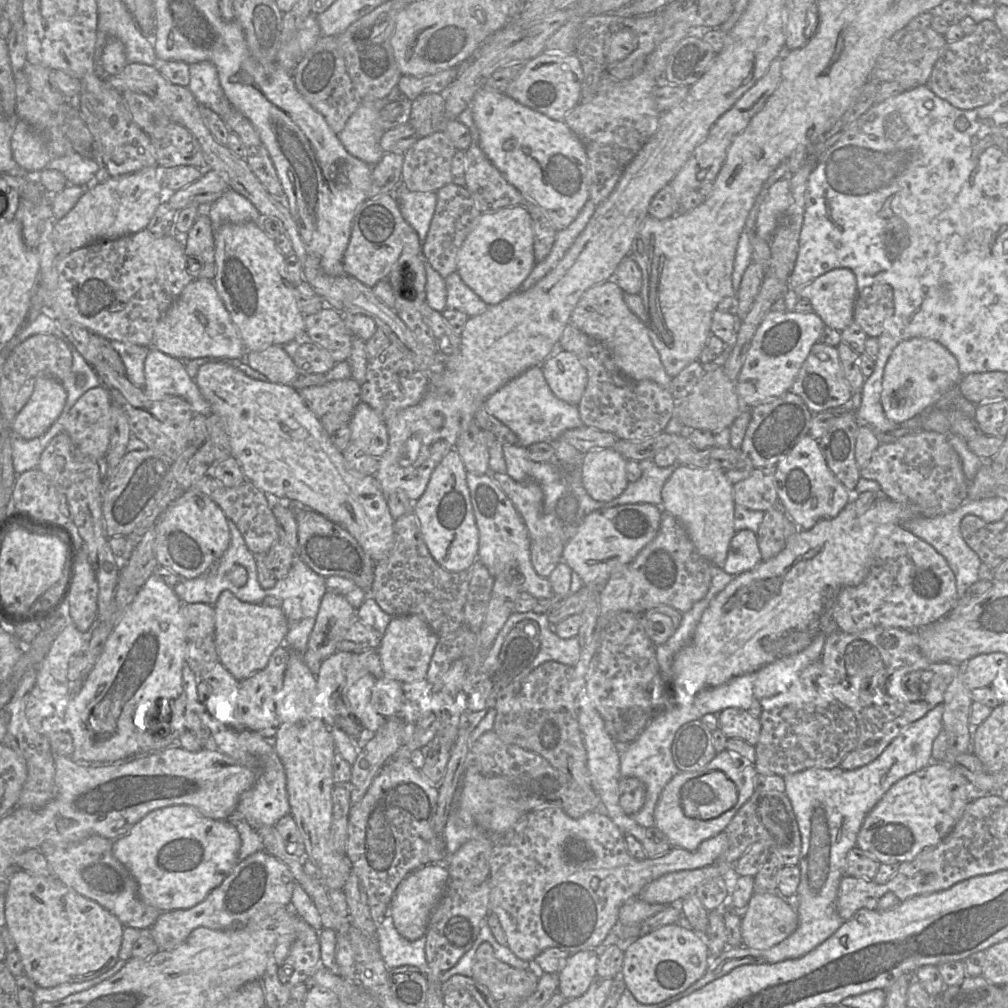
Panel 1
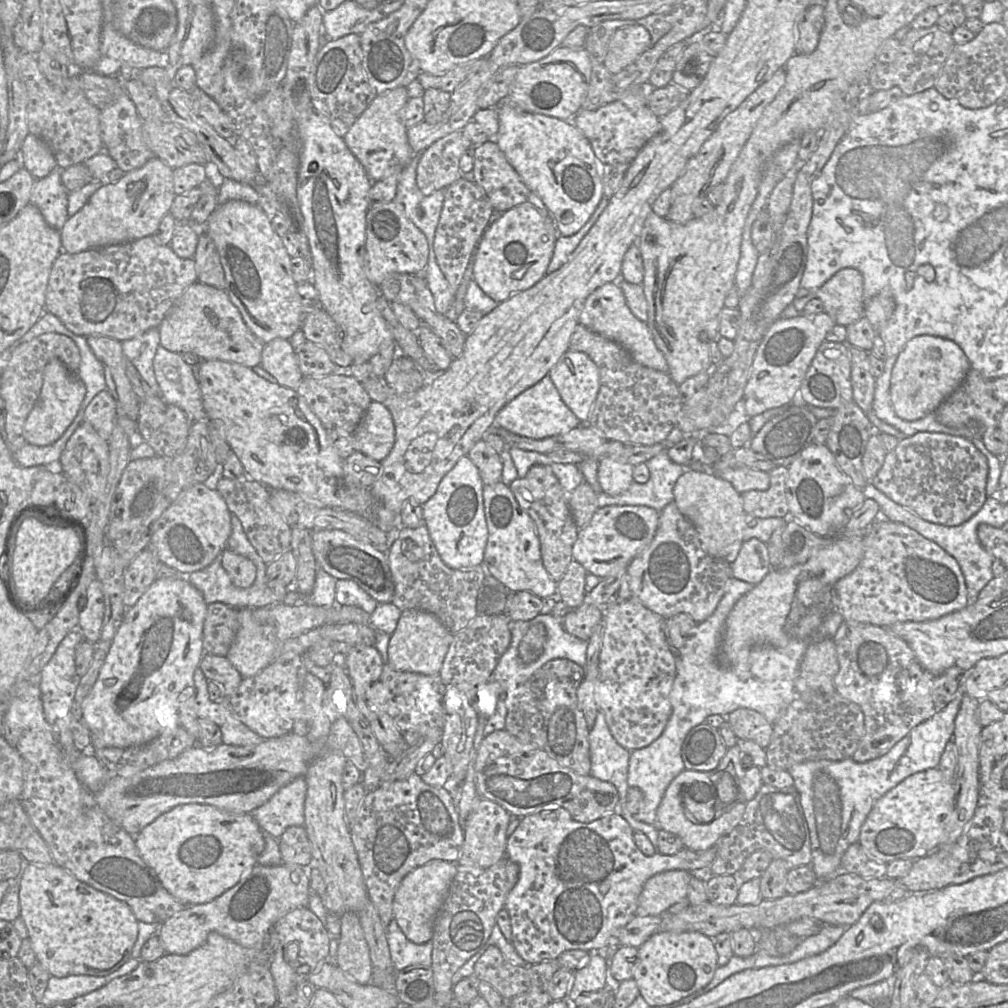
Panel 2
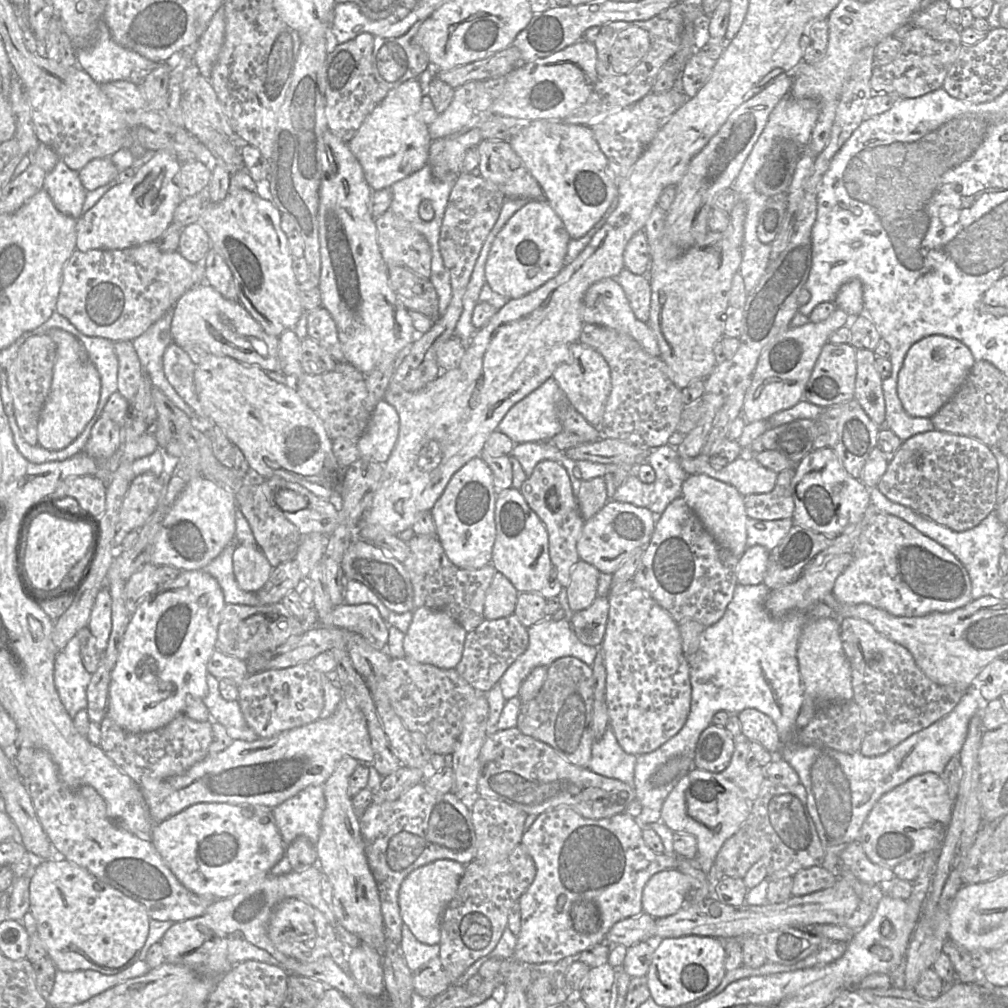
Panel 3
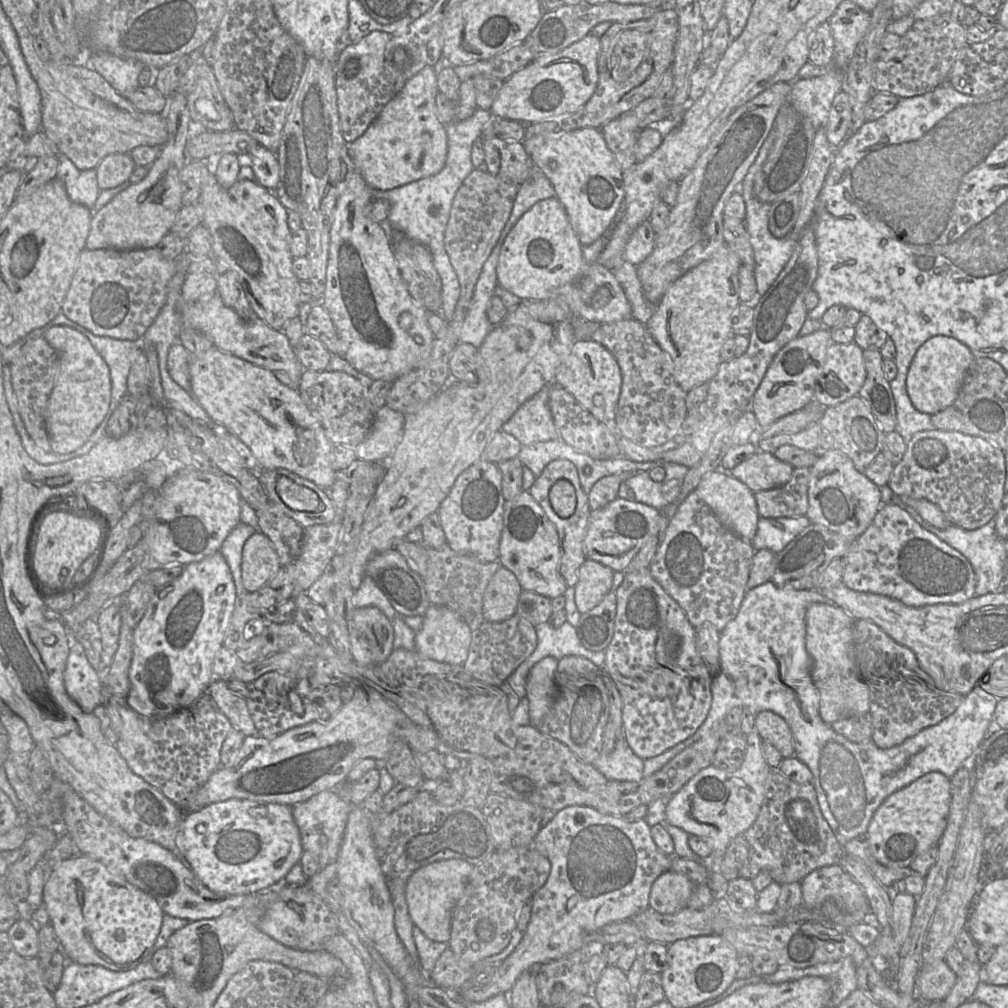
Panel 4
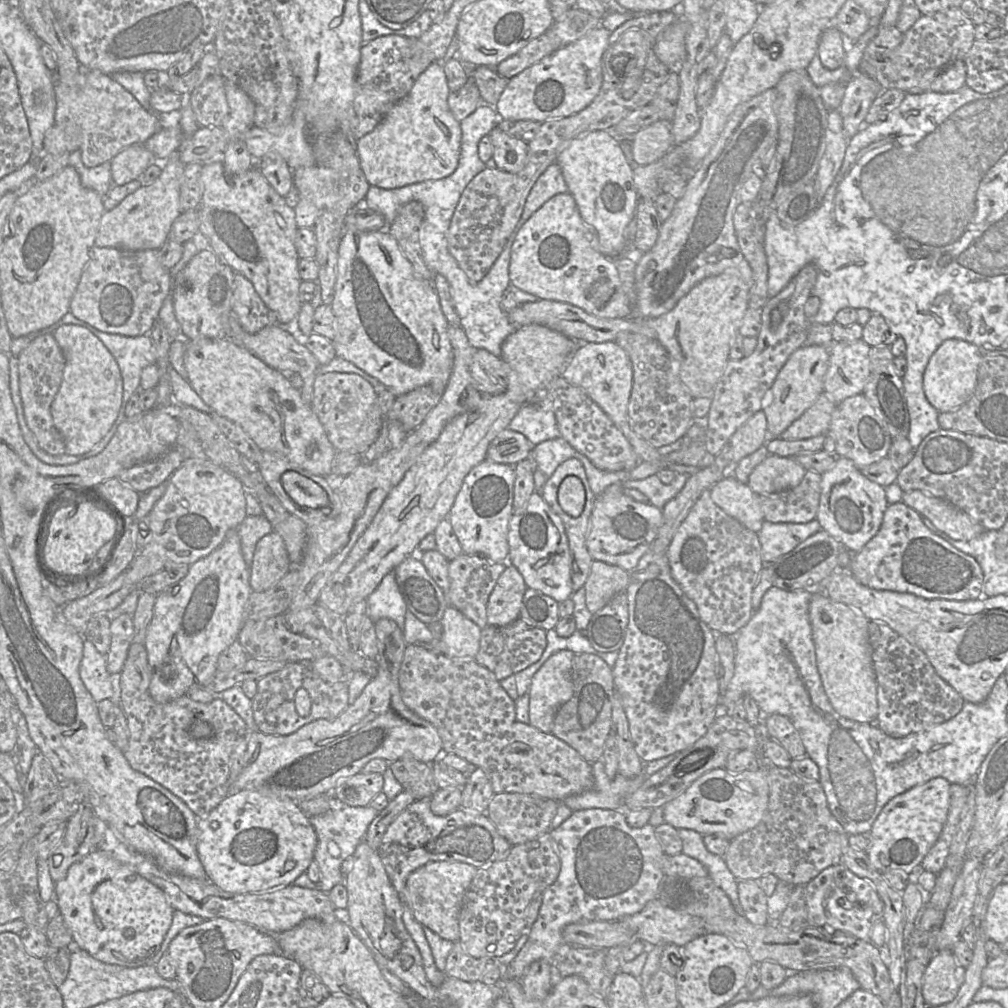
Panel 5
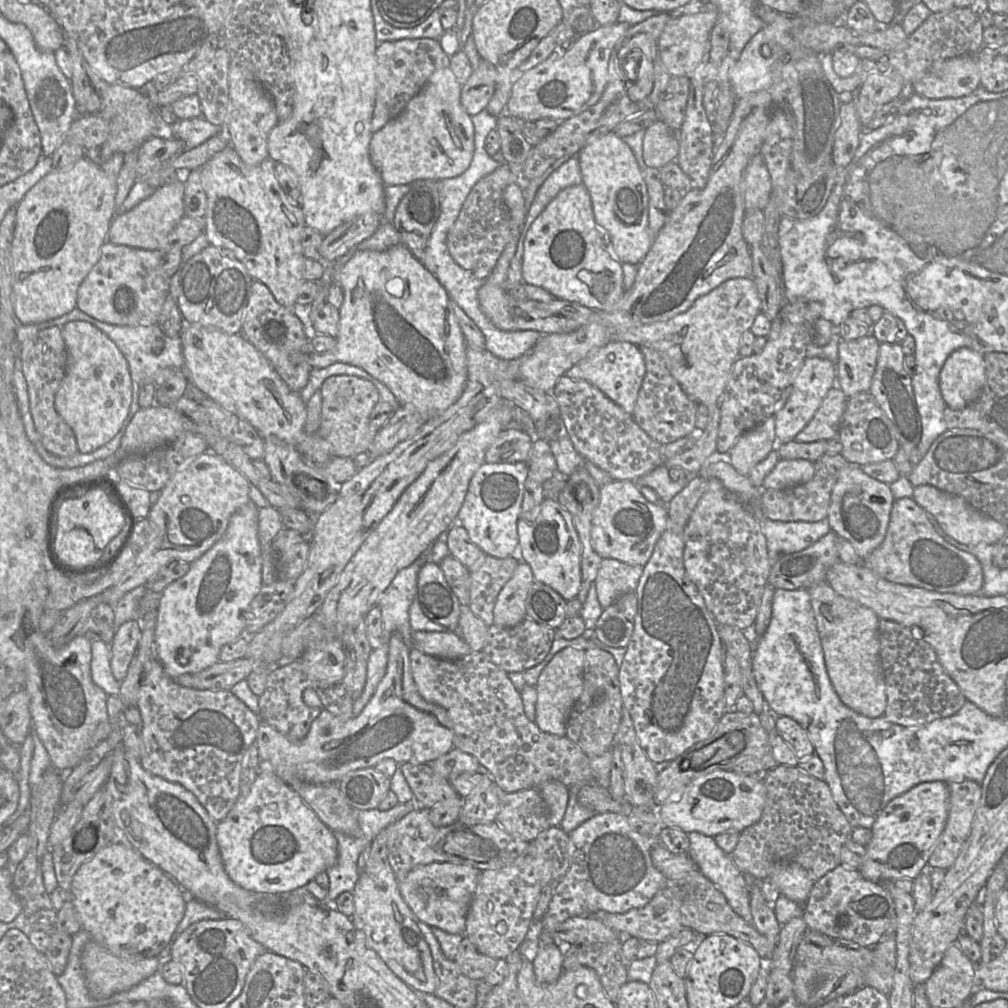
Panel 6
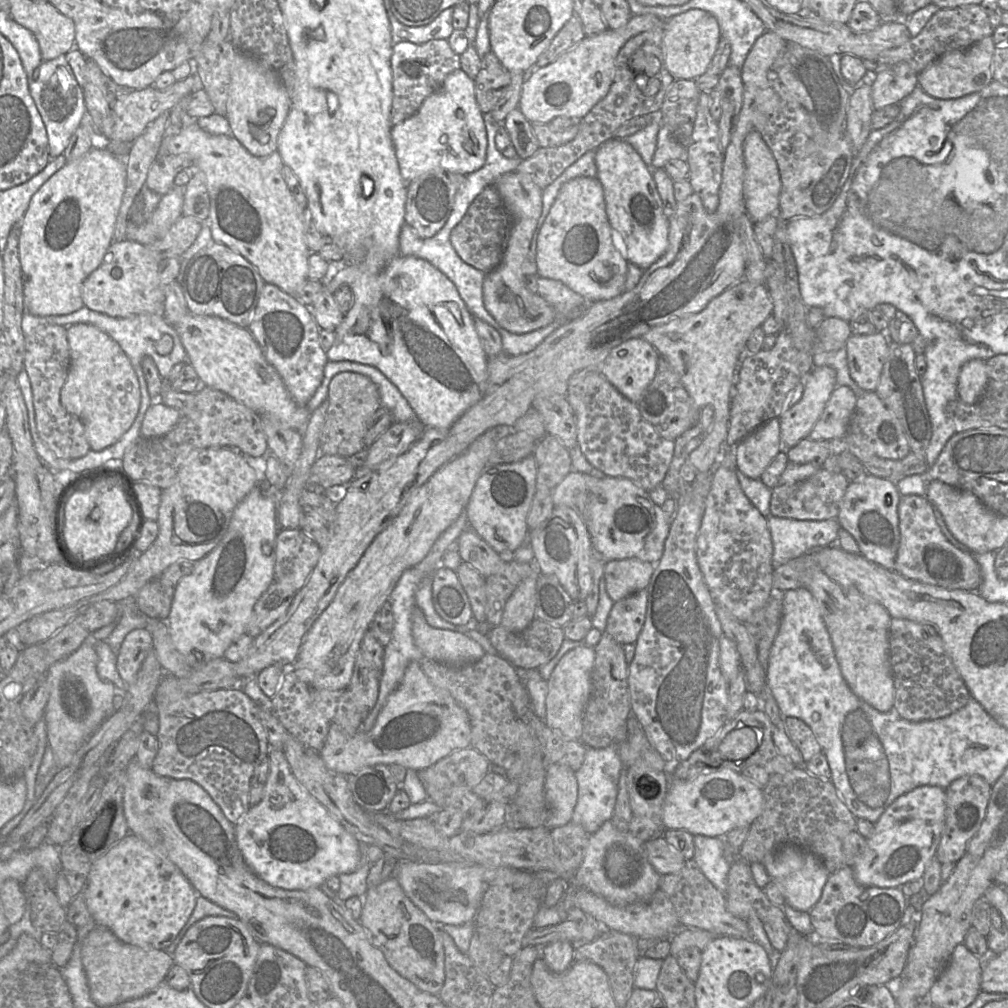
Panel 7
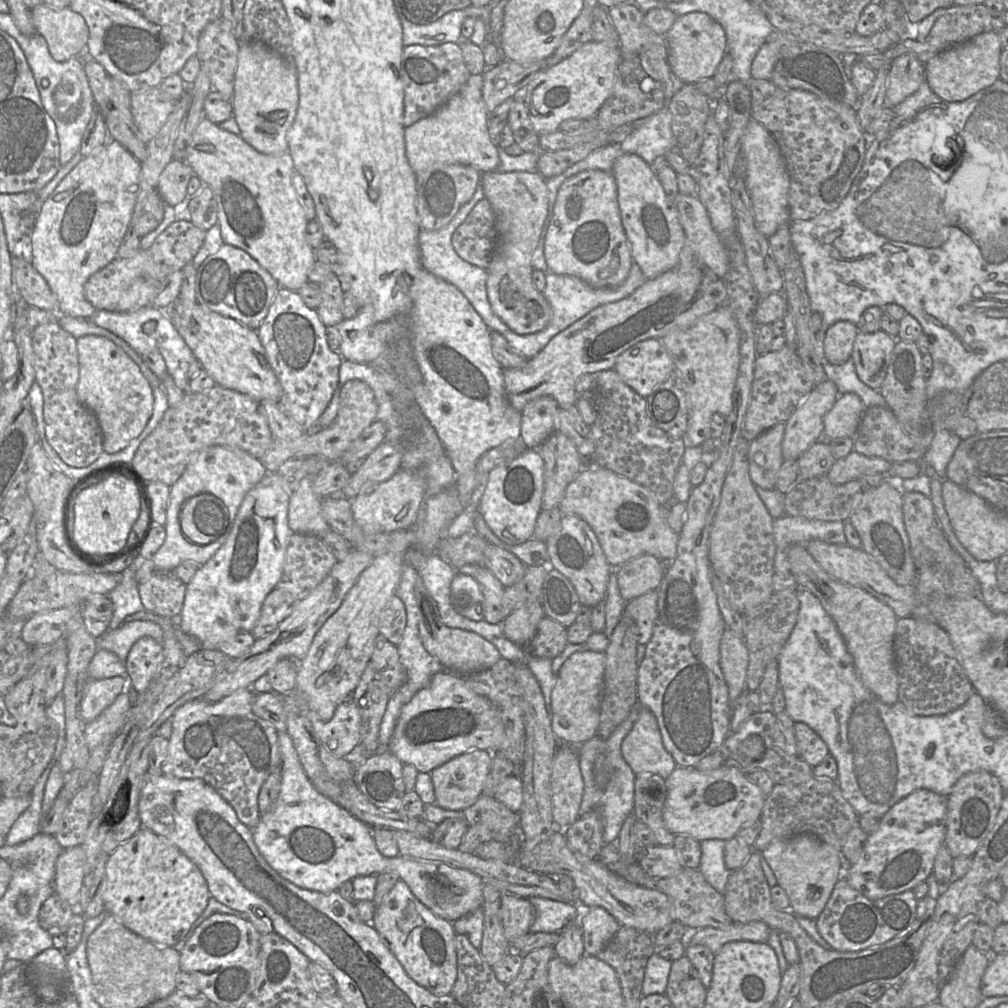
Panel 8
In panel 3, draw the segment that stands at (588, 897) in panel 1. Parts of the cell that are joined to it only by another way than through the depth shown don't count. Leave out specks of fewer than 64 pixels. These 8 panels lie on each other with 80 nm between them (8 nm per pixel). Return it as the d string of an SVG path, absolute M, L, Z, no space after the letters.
M561 806L536 815L523 833L520 843L532 857L536 866L536 875L531 885L517 902L520 908L521 928L517 935L517 942L512 958L531 966L548 962L558 962L560 960L571 960L579 953L604 943L606 934L615 923L642 914L642 893L648 880L654 874L663 870L676 869L681 859L685 859L676 854L655 853L645 844L642 832L643 829L637 824L636 820L624 813L602 819L588 819L582 817L569 806Z

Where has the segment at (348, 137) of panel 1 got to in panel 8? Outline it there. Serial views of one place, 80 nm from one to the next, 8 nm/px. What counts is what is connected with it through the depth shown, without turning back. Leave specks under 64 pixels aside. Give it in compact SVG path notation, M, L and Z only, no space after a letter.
M471 75L460 91L433 114L405 127L406 157L416 174L434 164L467 165L481 173L496 170L499 164L498 147L491 141L488 130L490 112L481 89L482 75Z

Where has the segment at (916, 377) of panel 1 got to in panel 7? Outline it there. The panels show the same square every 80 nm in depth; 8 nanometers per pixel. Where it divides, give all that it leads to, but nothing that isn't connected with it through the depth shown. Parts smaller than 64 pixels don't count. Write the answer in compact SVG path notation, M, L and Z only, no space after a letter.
M973 359L965 363L959 373L958 398L967 403L977 402L987 385L986 363L982 359Z

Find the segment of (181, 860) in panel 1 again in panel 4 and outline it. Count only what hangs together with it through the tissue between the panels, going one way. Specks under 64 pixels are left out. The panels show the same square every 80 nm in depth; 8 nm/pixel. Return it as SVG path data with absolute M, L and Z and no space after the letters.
M232 798L184 814L176 836L178 856L217 894L251 895L274 888L303 854L291 806Z

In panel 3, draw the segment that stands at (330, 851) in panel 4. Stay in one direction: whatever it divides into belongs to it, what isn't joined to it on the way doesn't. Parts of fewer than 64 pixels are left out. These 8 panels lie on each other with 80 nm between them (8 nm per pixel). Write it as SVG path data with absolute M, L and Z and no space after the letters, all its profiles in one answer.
M309 786L272 808L275 824L284 843L288 845L298 836L305 836L315 844L319 838L325 805L323 787Z

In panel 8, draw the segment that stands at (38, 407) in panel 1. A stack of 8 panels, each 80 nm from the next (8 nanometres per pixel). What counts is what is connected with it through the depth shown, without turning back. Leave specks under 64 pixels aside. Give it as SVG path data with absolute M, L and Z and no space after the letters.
M96 335L76 339L79 359L77 395L96 416L103 435L103 450L116 453L137 438L154 407L153 389L138 365L114 342Z

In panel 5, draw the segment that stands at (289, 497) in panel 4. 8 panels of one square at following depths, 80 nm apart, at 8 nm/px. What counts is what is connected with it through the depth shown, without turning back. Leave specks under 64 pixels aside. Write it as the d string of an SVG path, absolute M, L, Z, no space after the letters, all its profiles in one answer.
M284 472L281 476L281 484L286 494L299 506L321 508L327 505L324 489L298 472Z

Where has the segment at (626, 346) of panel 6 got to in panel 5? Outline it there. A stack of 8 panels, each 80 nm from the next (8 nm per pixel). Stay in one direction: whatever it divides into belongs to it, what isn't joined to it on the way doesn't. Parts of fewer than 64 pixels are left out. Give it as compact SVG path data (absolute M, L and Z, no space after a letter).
M614 341L580 342L575 347L560 376L568 383L581 388L605 412L614 425L623 433L641 461L668 461L680 465L698 466L706 455L705 447L703 445L693 445L693 442L679 451L660 455L656 448L638 437L630 429L627 412L633 386L633 370L626 352Z

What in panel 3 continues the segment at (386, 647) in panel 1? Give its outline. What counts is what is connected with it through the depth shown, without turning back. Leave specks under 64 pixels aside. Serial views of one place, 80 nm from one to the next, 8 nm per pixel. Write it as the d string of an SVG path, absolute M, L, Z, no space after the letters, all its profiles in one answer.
M416 607L412 612L410 626L404 634L404 657L441 669L455 669L462 657L467 631L444 611L428 607Z

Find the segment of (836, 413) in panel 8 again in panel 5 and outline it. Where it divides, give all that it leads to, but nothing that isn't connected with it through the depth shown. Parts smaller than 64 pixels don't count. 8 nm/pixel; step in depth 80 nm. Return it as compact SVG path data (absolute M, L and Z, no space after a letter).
M822 393L810 408L776 438L802 440L819 435L825 436L836 405L837 403L832 402L825 393Z

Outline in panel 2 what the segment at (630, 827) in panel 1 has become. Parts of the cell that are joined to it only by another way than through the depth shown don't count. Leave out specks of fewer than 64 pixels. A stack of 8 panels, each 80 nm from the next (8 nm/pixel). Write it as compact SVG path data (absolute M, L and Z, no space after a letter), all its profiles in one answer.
M600 711L596 716L594 725L589 729L588 741L589 741L589 754L590 754L589 775L597 779L600 779L602 781L610 782L616 787L619 794L619 803L614 813L618 813L621 816L623 816L634 831L640 831L644 833L646 836L648 836L648 838L656 848L657 839L658 839L658 829L655 828L655 825L650 825L635 820L633 816L629 814L625 809L624 801L627 794L627 790L629 788L627 782L627 774L628 774L630 751L621 747L614 740L606 724L604 715Z

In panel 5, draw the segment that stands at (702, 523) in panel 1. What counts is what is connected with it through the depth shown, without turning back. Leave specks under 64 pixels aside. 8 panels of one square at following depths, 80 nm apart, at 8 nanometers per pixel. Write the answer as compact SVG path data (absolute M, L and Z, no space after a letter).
M724 477L710 488L713 502L747 529L758 533L763 524L759 495L734 477Z

